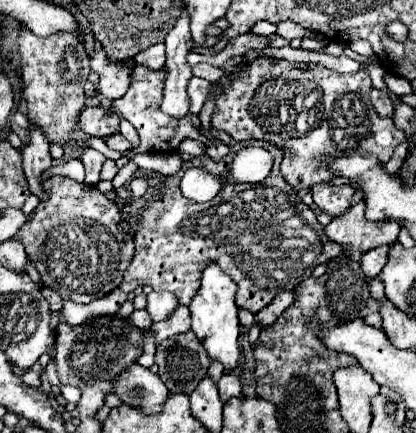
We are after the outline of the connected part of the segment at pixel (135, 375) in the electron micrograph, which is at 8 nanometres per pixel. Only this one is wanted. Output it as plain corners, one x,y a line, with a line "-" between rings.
133,364
127,372
121,372
115,382
115,394
129,406
139,408
143,414
151,416
163,410
169,390
157,374

